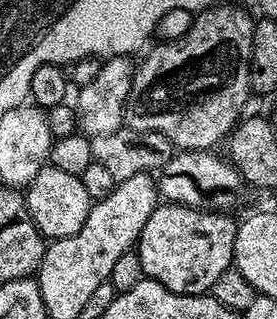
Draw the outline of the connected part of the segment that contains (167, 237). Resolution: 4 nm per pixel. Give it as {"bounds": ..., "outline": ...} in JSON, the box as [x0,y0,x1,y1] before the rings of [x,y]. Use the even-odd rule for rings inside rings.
{"bounds":[138,204,237,294],"outline":[[[175,204],[157,205],[150,220],[146,220],[146,228],[142,228],[138,243],[145,275],[175,294],[208,294],[214,280],[218,280],[218,276],[222,276],[222,272],[233,265],[232,253],[237,225],[237,219],[232,219],[232,216],[224,212],[195,210]]]}

